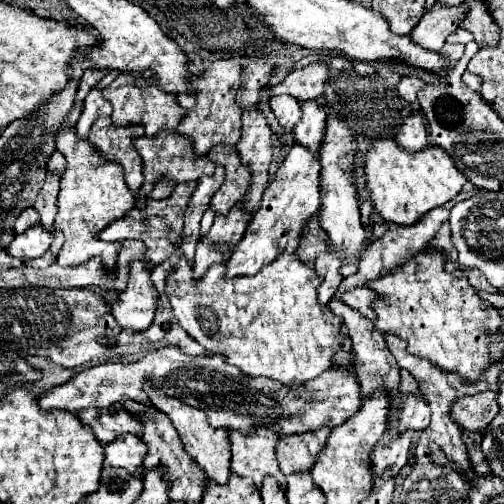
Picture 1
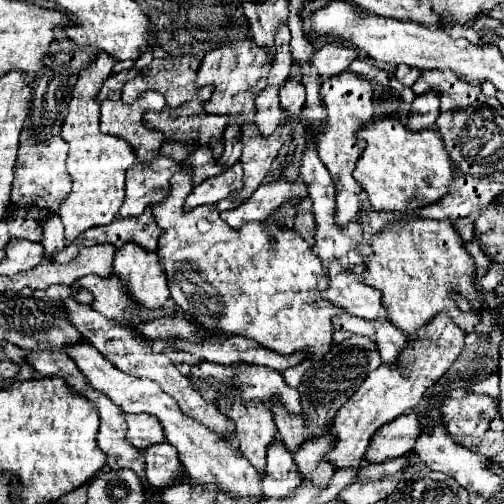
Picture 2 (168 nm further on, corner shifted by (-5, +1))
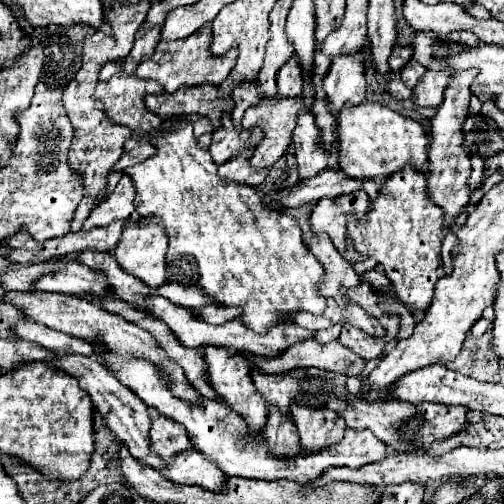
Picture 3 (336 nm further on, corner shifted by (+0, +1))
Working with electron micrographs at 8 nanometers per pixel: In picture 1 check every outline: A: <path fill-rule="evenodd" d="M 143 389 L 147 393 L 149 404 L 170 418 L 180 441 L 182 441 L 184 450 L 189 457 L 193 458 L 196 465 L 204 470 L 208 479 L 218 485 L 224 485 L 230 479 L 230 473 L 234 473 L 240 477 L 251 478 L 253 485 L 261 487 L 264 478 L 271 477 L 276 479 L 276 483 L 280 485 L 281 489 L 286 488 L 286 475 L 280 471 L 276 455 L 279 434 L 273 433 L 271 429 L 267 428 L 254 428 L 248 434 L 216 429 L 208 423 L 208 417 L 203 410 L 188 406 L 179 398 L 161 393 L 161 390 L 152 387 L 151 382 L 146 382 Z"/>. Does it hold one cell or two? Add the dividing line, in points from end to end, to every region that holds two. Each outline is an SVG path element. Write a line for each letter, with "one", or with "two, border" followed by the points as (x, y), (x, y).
A: two, border (230, 432), (228, 436), (231, 472)

